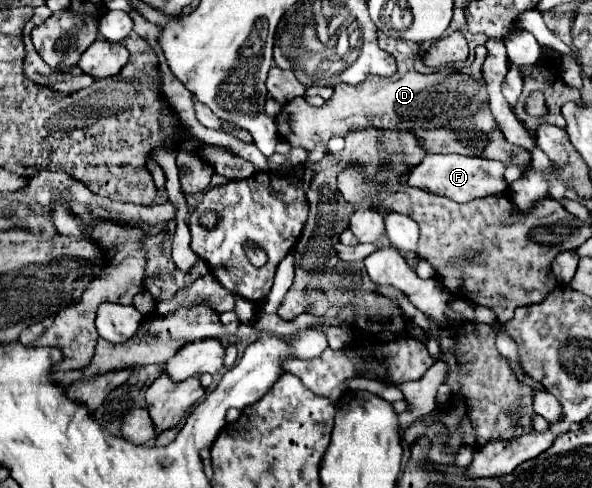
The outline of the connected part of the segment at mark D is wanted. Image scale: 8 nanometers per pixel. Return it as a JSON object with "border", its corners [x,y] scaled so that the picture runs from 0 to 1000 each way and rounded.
{"border":[[[672,119],[672,148],[666,156],[622,156],[601,176],[568,172],[561,205],[554,205],[541,221],[524,217],[514,201],[497,201],[483,209],[466,238],[466,262],[473,283],[483,287],[490,299],[510,299],[517,307],[527,307],[537,291],[554,291],[561,279],[584,279],[615,262],[659,262],[686,270],[686,262],[699,258],[753,258],[767,238],[780,234],[784,225],[794,238],[814,213],[824,209],[821,168],[811,152],[801,152],[801,160],[791,152],[784,156],[787,213],[780,205],[780,189],[774,189],[767,172],[780,172],[777,152],[767,148],[767,139],[743,139],[740,148],[706,156],[699,131],[693,131],[693,119]]]}

